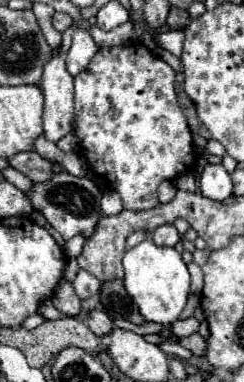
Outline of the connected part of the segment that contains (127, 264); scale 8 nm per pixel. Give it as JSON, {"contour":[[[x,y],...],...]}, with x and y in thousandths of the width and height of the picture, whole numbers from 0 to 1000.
{"contour":[[[615,626],[582,631],[549,652],[525,652],[508,678],[508,751],[541,788],[566,798],[574,825],[598,840],[697,851],[730,840],[779,757],[779,715],[762,704],[762,688],[746,683],[746,668],[713,647],[648,647]]]}

